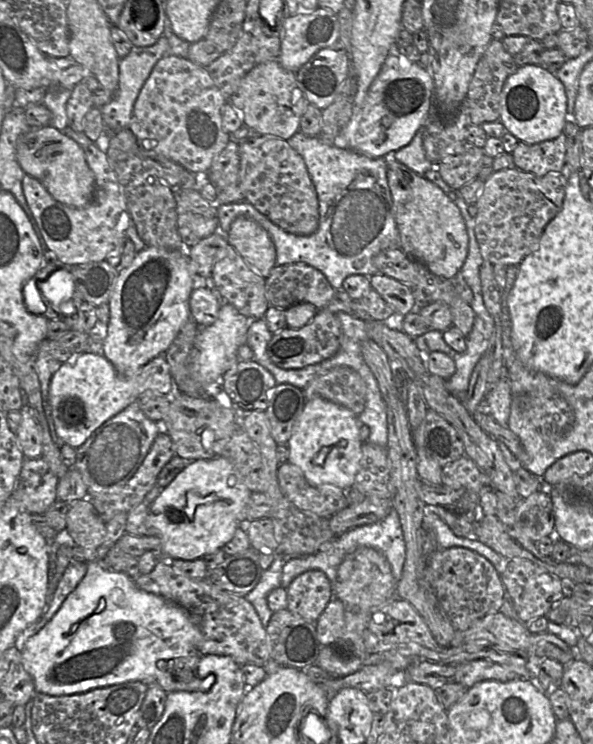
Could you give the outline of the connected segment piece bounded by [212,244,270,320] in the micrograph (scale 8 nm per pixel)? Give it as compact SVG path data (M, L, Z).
M228 244L226 255L212 269L214 290L223 302L232 304L240 314L253 320L265 316L270 304L266 298L265 278Z

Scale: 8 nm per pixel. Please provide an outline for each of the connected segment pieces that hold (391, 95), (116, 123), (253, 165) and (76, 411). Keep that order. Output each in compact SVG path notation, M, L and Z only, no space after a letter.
M389 54L371 83L362 105L353 105L350 121L341 128L347 149L371 158L392 156L395 151L411 142L432 105L433 78L429 70L402 55Z
M162 36L151 46L133 46L130 53L119 60L118 90L109 103L99 108L107 131L129 128L134 104L143 85L150 76L156 63L164 56L169 55L169 50L168 39Z
M252 131L249 137L239 142L240 169L238 187L245 201L283 230L295 235L313 234L319 225L319 206L313 182L303 158L283 140L275 135L257 135Z
M83 352L79 355L77 355L75 358L71 359L68 362L65 362L62 364L59 370L57 370L51 380L50 384L50 390L49 390L49 405L51 407L51 414L56 430L56 434L60 440L61 443L69 444L73 448L77 449L82 444L86 442L86 440L92 435L92 433L98 429L102 424L104 424L107 420L124 410L128 405L131 403L139 400L140 398L144 397L145 394L167 394L166 396L170 400L170 396L172 393L176 393L174 380L172 378L171 372L170 372L170 366L168 364L168 361L165 358L165 355L159 355L152 359L150 362L142 366L140 369L138 369L134 374L130 376L124 376L121 375L114 365L104 356L104 355L97 355L92 353Z

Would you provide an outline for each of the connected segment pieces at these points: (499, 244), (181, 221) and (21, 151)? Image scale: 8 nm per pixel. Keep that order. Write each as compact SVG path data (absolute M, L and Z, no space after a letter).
M516 167L494 171L484 182L475 202L478 210L474 218L475 235L482 258L493 265L519 265L523 258L536 247L545 226L560 211L565 197L567 181L562 173L549 173L538 177Z
M189 212L178 213L177 227L186 249L195 245L201 239L219 231L217 217L206 218Z
M52 126L32 128L16 142L17 161L25 174L39 180L58 202L74 208L86 207L94 197L94 174L89 168L83 148Z

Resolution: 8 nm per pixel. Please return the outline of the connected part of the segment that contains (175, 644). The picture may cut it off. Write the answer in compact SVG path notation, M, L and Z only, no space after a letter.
M88 562L87 572L51 620L21 650L35 691L72 695L129 681L154 684L157 662L198 651L201 630L180 606L140 589L126 573Z

